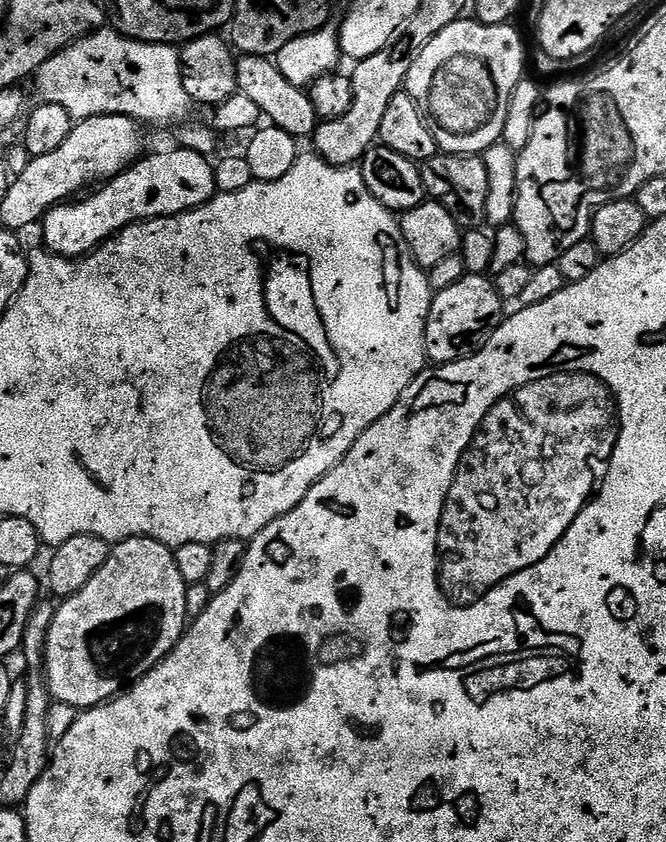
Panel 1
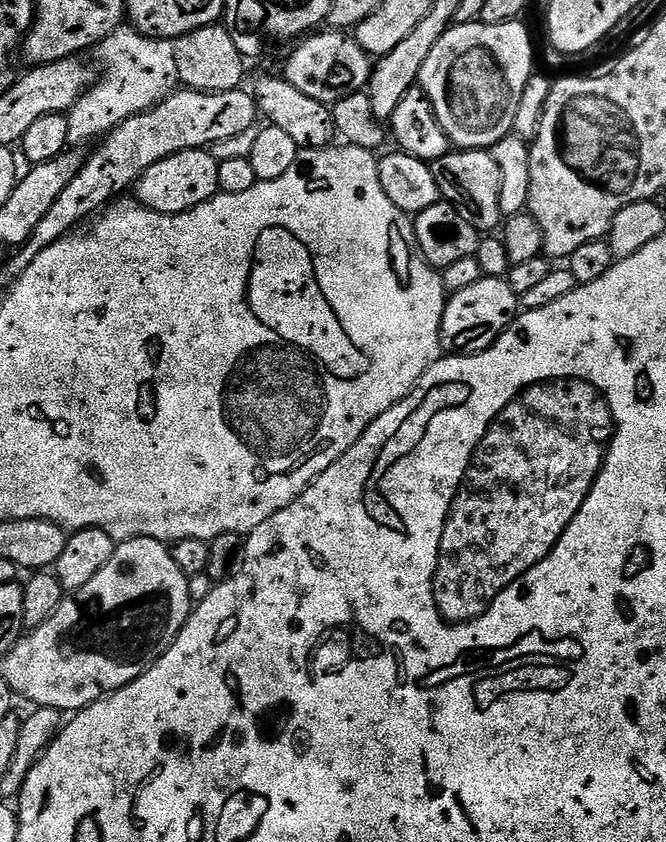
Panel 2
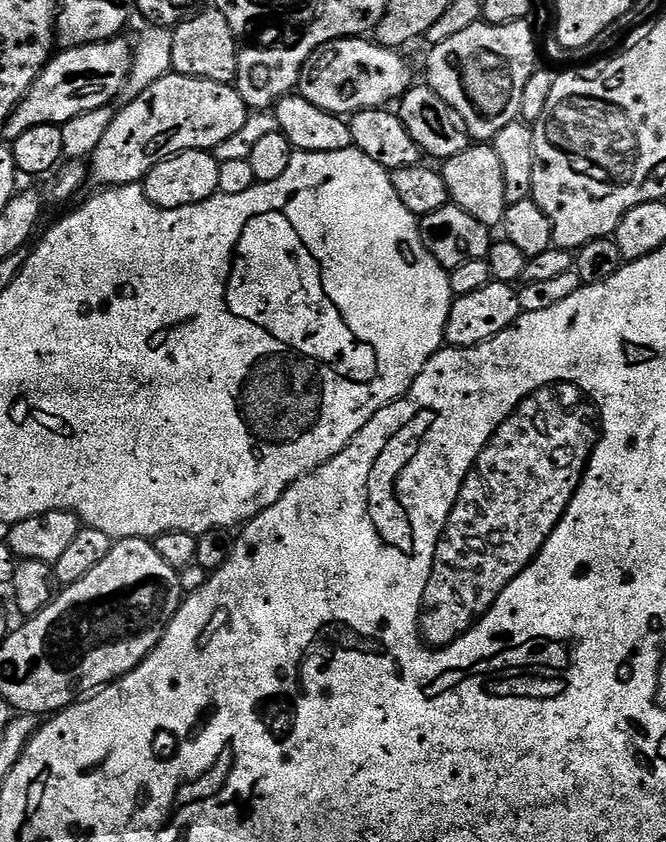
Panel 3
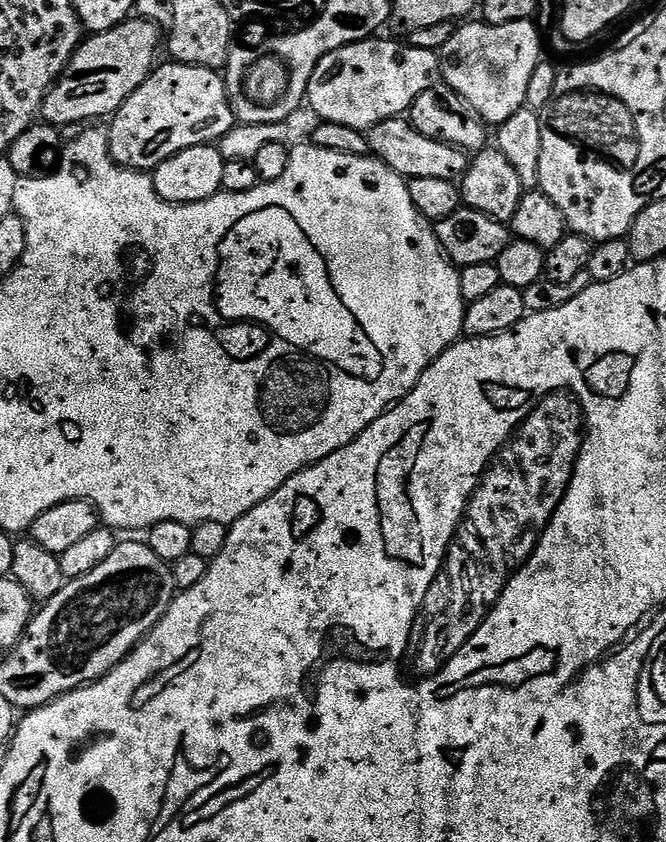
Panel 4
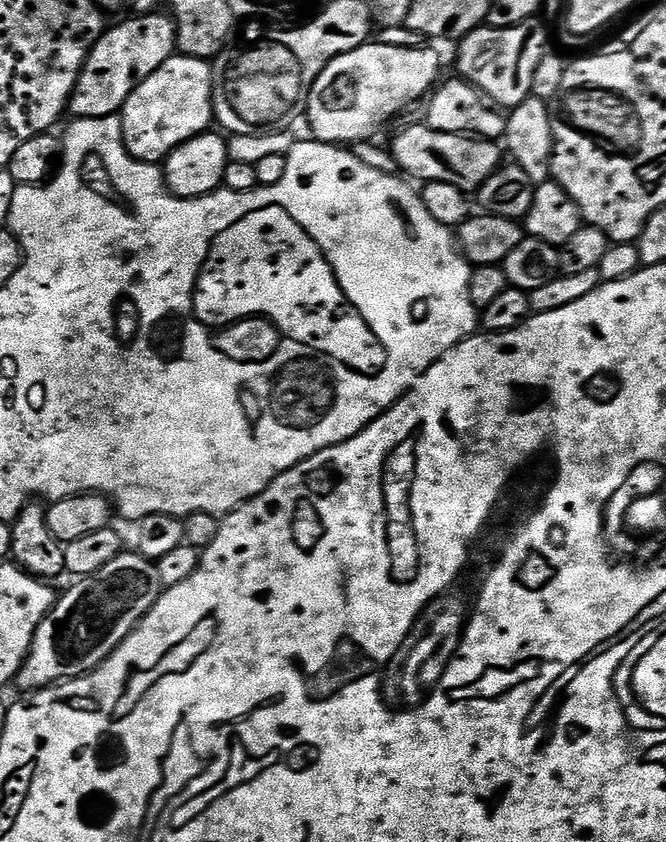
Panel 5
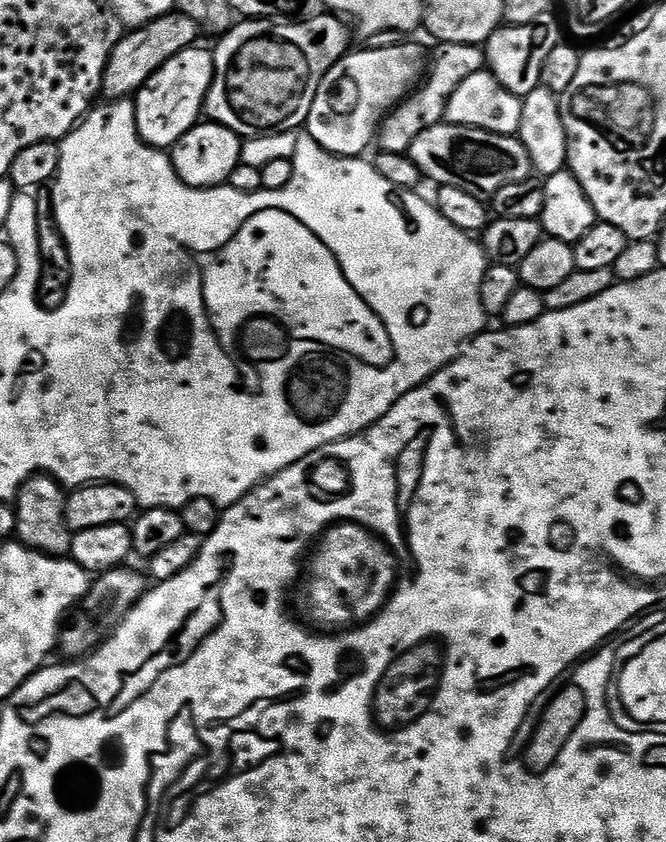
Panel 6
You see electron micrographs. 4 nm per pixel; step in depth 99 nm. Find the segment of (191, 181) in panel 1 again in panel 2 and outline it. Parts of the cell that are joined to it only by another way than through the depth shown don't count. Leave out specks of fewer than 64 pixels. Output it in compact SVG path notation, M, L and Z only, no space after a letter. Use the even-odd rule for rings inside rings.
M187 148L185 152L176 152L172 156L162 158L162 162L154 162L154 166L150 166L140 179L134 185L135 199L139 201L143 207L161 212L162 214L178 214L190 210L194 206L198 206L202 202L211 200L213 196L220 192L218 186L218 163L212 157L211 151L202 148Z

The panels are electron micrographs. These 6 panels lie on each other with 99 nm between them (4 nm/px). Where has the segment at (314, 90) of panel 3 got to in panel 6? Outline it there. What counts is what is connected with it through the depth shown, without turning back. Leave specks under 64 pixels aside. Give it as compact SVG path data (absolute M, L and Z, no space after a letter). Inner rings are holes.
M410 40L380 50L351 51L330 68L319 83L305 131L325 152L349 158L359 157L375 141L380 124L415 89L426 68L426 52Z

